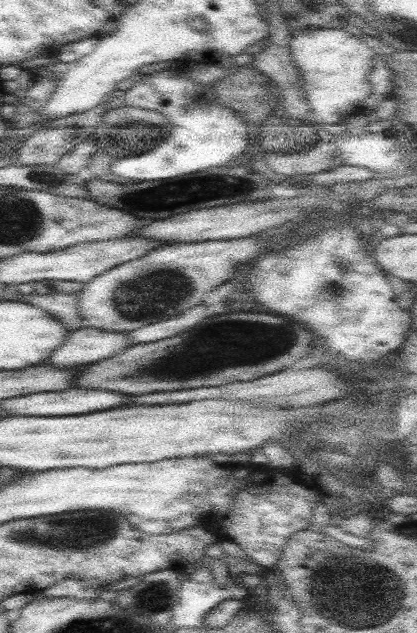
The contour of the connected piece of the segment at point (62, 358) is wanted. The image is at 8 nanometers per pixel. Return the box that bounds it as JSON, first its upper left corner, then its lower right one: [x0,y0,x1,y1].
[42,327,132,368]

